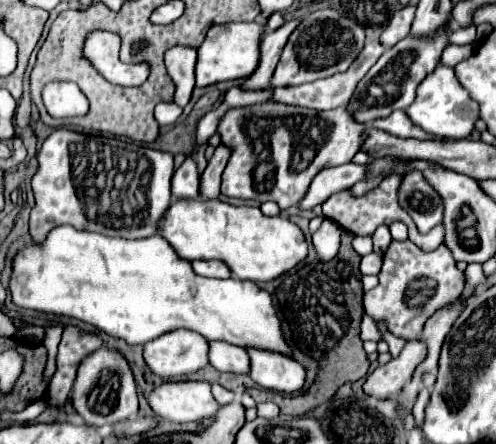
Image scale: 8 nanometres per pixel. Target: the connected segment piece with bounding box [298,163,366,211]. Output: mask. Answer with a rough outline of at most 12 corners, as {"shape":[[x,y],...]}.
{"shape":[[346,163],[320,171],[300,209],[314,209],[330,195],[352,187],[366,165]]}

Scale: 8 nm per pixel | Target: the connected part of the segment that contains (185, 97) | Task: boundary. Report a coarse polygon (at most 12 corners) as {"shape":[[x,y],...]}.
{"shape":[[176,45],[166,51],[166,69],[176,83],[174,101],[184,107],[194,89],[198,53]]}

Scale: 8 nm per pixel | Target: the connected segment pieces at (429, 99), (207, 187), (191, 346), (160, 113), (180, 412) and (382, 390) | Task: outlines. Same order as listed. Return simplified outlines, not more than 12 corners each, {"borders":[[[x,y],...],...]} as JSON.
{"borders":[[[454,67],[428,75],[406,115],[444,139],[468,139],[480,107]],[[218,147],[200,177],[200,197],[220,195],[228,149]],[[172,331],[144,345],[164,381],[206,365],[208,339]],[[158,103],[154,117],[160,127],[176,123],[182,109],[172,103]],[[162,383],[148,397],[172,423],[204,423],[220,405],[210,383]],[[408,341],[400,357],[376,367],[366,395],[394,399],[424,359],[424,345]]]}

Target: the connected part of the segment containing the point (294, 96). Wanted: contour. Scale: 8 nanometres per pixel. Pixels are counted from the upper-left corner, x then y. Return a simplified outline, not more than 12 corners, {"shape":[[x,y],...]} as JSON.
{"shape":[[368,43],[340,75],[274,89],[274,101],[326,111],[348,107],[384,53]]}

